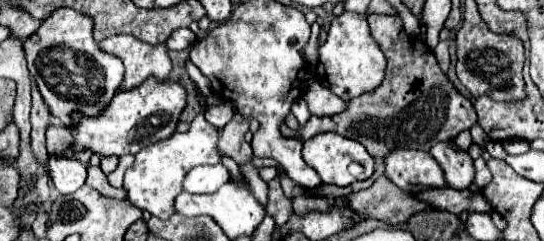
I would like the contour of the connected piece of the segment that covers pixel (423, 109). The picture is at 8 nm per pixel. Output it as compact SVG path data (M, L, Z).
M369 16L369 26L373 30L373 38L381 46L385 58L387 58L387 68L385 68L385 78L377 90L365 92L353 100L349 100L349 108L341 114L335 116L311 116L305 126L299 126L297 134L301 140L309 140L315 134L321 132L335 132L345 138L361 142L367 152L373 158L385 158L389 150L397 148L413 148L413 150L425 150L429 152L431 146L437 142L453 142L459 132L469 130L473 124L477 124L477 112L473 104L463 98L455 86L449 82L449 78L443 74L443 70L437 64L437 58L433 50L421 40L419 36L409 36L403 28L403 22L399 16Z

